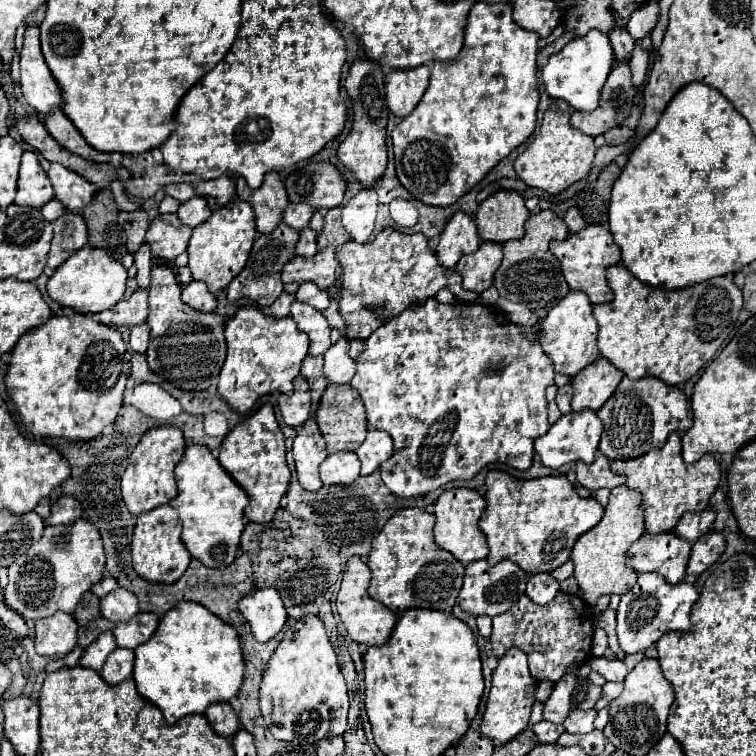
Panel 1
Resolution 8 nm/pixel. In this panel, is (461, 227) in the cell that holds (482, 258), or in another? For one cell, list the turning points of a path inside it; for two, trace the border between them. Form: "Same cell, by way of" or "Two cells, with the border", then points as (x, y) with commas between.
Two cells, with the border (455, 269), (455, 267), (458, 266), (461, 257), (473, 254), (476, 250), (478, 250), (481, 241)

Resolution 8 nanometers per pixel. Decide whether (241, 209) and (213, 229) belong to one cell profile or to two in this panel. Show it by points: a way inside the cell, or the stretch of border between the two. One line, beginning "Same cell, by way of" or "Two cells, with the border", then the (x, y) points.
Same cell, by way of (235, 226)

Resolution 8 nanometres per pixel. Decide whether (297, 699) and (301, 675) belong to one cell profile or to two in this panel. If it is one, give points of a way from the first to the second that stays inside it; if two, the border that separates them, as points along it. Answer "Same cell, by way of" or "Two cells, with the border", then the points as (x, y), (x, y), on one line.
Same cell, by way of (295, 688)

